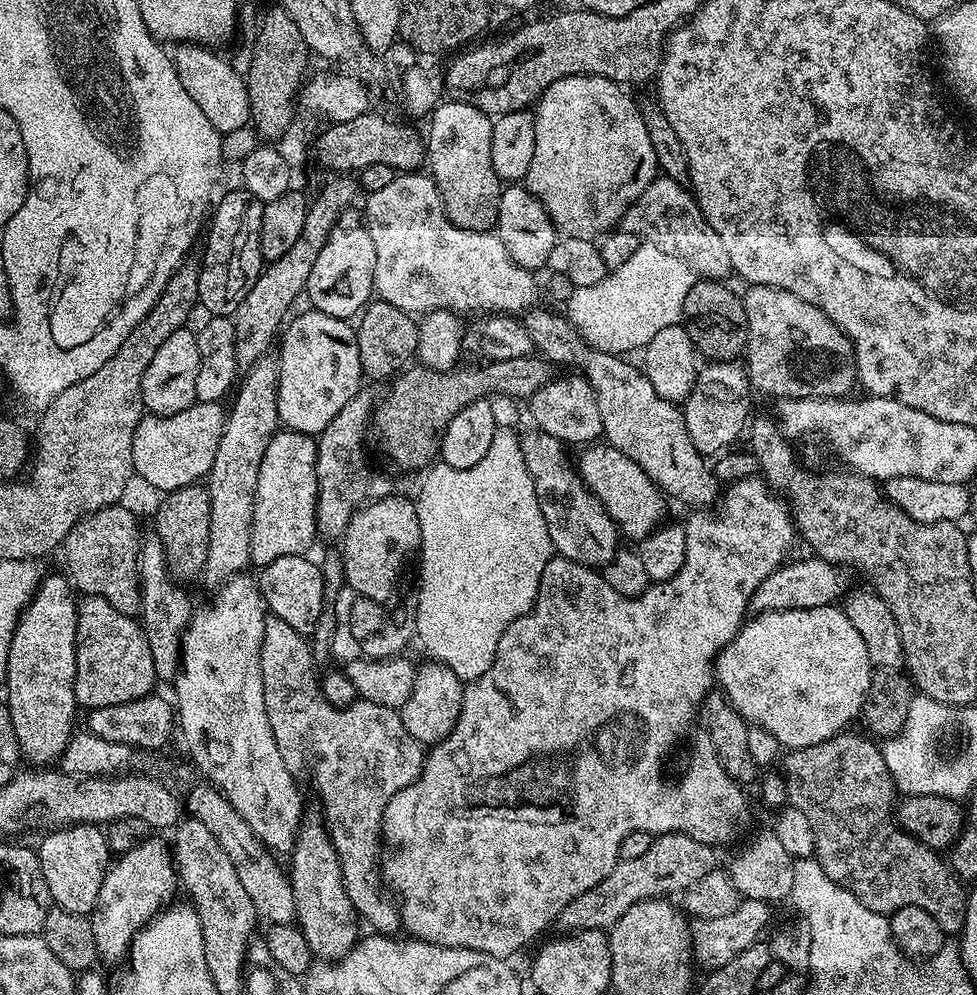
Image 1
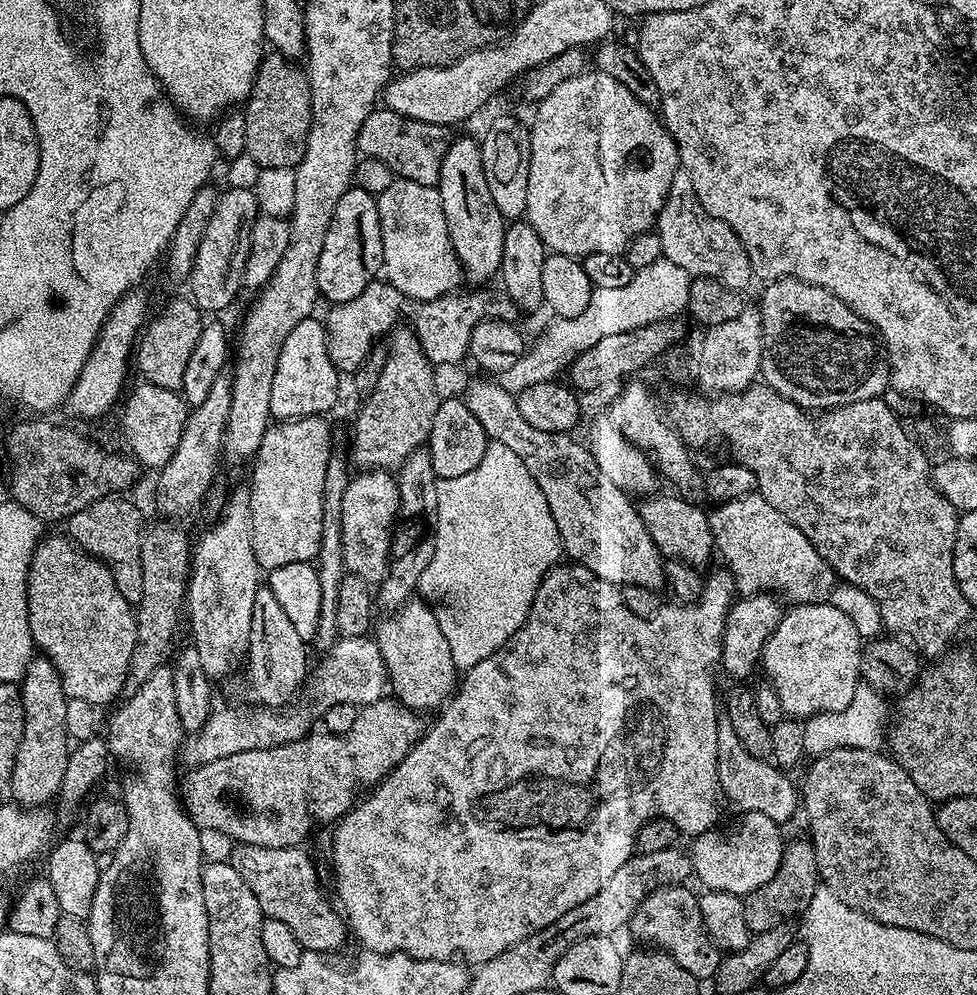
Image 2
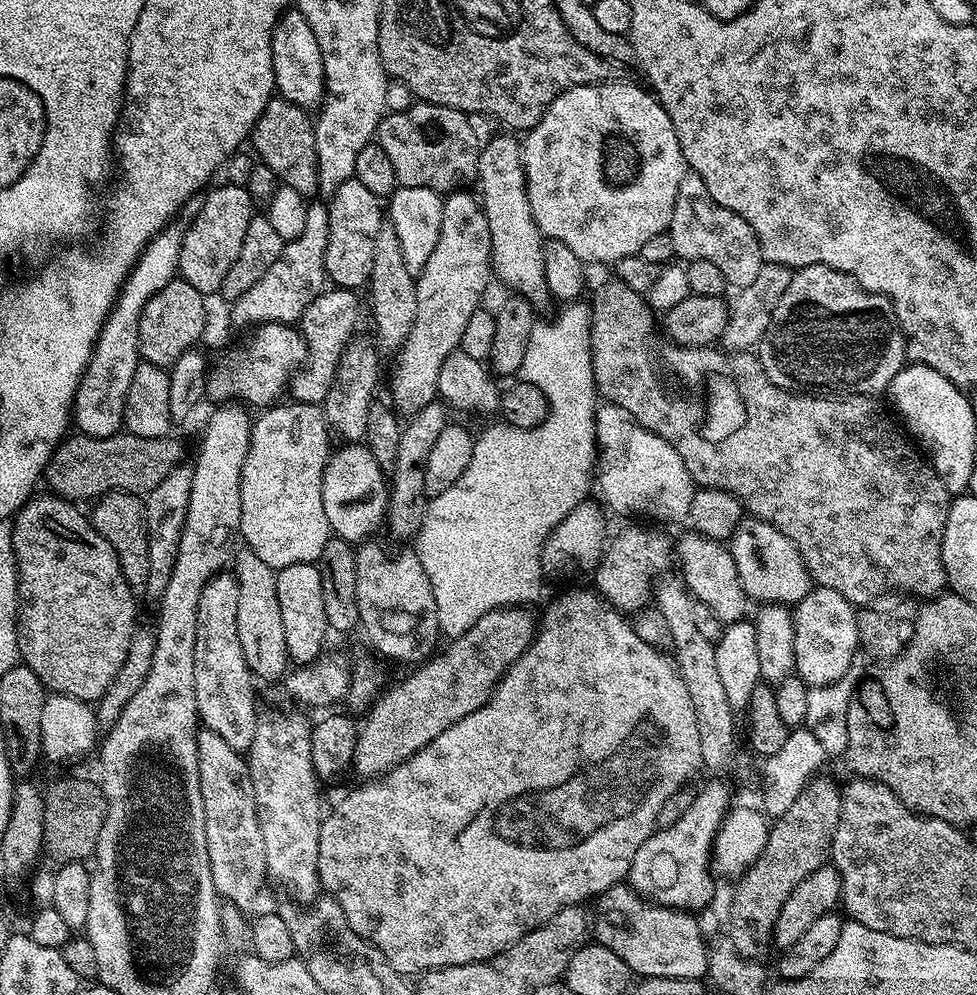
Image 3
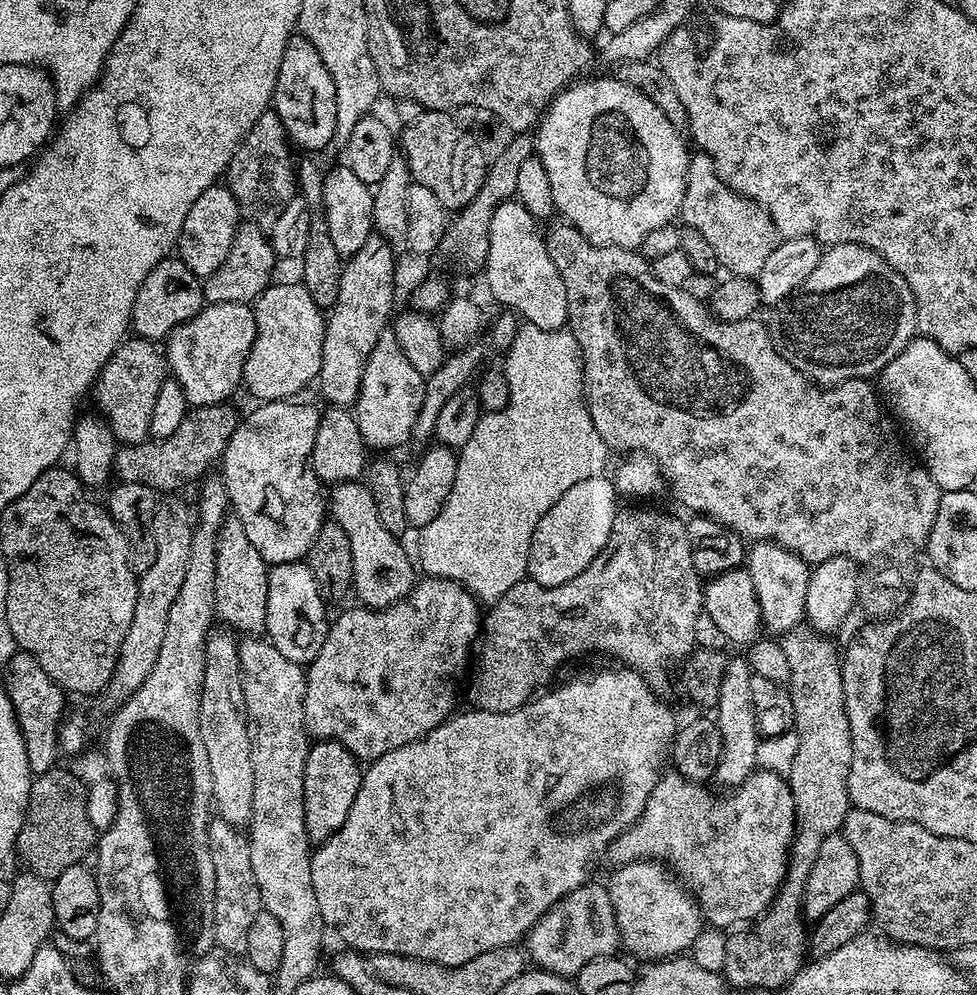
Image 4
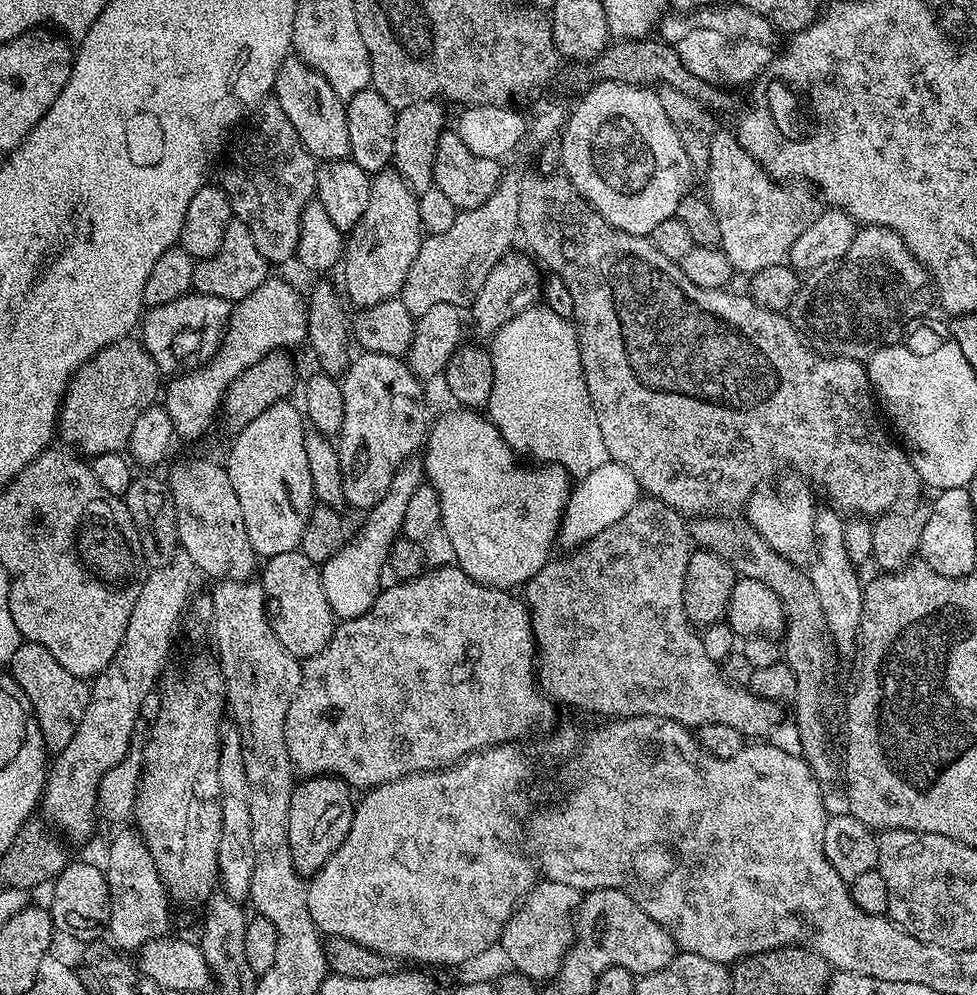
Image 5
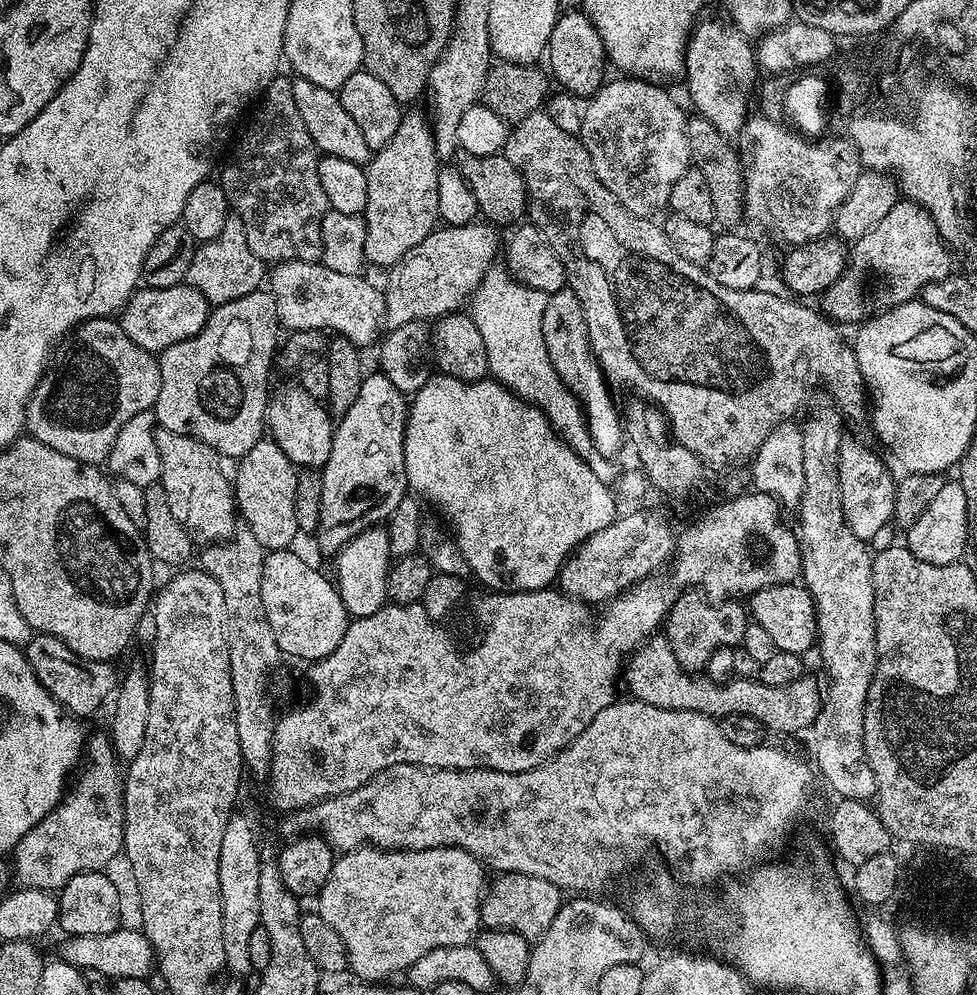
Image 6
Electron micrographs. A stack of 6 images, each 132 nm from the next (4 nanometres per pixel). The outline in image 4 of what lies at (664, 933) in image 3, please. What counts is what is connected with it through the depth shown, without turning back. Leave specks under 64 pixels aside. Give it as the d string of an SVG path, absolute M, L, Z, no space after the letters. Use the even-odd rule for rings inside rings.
M589 882L566 894L528 932L526 956L541 972L553 972L555 976L575 977L586 962L594 958L617 955L621 947L618 922L614 918L614 906L610 906L610 894L603 883Z

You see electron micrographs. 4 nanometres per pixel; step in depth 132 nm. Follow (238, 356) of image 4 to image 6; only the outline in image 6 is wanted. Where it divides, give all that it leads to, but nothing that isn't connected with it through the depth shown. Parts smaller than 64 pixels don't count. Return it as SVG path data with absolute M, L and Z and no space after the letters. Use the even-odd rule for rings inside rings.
M186 282L165 288L140 286L128 299L123 312L119 313L118 323L130 342L142 346L142 350L159 354L174 346L174 342L186 342L188 338L194 338L194 334L198 334L202 326L206 326L209 311L207 298L198 294L198 290L194 290Z

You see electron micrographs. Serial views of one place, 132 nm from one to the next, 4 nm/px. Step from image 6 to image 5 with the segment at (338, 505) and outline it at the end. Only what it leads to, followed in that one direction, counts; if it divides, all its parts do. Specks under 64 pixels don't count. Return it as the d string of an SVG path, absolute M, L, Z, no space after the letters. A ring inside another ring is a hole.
M361 351L359 355L357 360L355 357L349 363L342 376L340 389L344 422L338 437L338 451L345 505L349 509L352 507L367 510L378 506L378 502L386 498L394 474L405 460L413 459L419 453L416 452L419 448L421 451L430 430L430 415L428 416L428 400L424 397L425 385L419 376L415 376L408 369L407 363L401 357L365 351Z

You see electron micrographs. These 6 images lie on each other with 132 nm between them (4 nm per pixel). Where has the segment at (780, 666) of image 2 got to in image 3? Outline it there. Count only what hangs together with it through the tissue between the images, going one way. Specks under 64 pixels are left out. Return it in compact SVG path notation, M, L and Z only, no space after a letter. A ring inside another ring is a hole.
M813 587L811 592L795 605L794 650L796 671L805 684L827 685L842 678L851 660L858 653L860 639L856 625L857 609L838 590Z

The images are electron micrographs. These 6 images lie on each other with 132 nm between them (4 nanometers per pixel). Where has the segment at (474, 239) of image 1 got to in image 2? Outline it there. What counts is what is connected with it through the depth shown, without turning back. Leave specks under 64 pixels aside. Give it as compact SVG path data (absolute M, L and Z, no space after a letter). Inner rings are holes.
M397 179L376 197L378 222L382 226L382 276L393 284L409 300L433 300L455 293L462 284L460 260L450 242L450 230L446 226L446 214L442 210L439 187L422 186L418 182Z

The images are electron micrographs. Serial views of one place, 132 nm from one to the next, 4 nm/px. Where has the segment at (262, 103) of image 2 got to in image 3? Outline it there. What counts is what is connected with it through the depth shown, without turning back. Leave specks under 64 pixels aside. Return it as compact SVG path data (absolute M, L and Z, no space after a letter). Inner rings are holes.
M269 100L266 110L252 127L250 144L256 147L260 155L259 163L270 169L280 184L294 186L294 190L306 198L315 197L319 193L316 129L313 117L305 109L294 106L294 102L289 100Z

